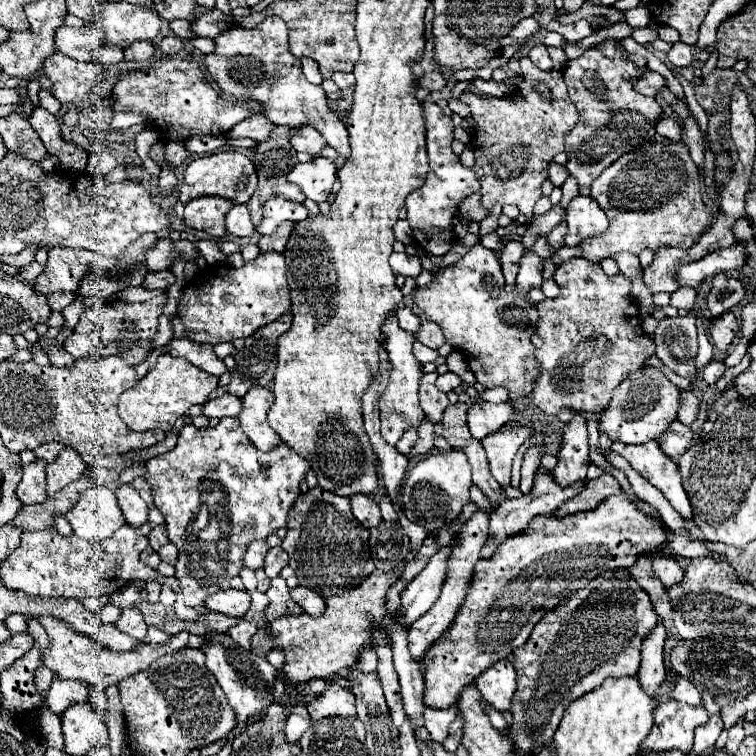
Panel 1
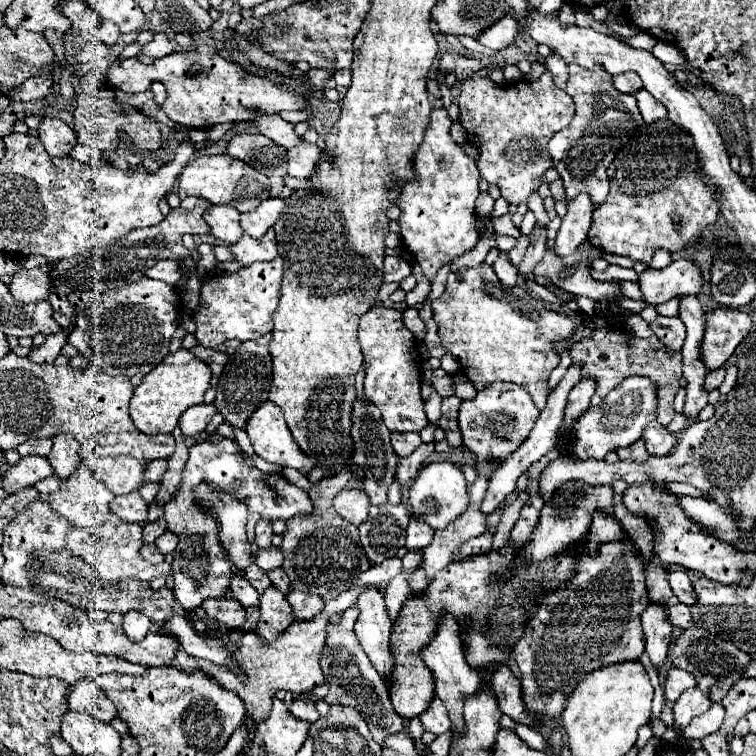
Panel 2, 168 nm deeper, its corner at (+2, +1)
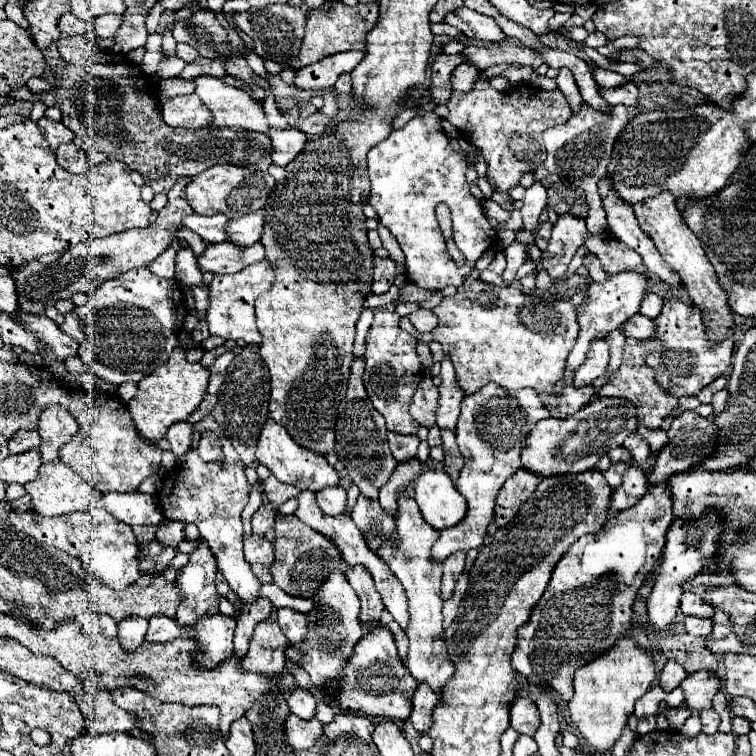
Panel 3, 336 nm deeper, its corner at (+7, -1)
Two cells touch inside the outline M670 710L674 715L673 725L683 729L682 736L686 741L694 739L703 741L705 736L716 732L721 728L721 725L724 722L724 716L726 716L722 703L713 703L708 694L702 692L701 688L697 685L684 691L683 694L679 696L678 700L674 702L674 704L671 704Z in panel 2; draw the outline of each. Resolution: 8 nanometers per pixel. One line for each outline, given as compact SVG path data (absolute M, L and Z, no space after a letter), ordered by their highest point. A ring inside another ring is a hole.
M695 685L684 691L678 700L671 704L670 710L674 715L674 724L681 729L696 719L697 715L702 715L714 704L708 694L702 692L699 686Z
M715 702L707 712L697 715L696 719L691 720L691 723L682 730L683 739L686 741L694 739L703 741L705 736L721 728L724 716L726 716L724 706L722 706L722 703Z

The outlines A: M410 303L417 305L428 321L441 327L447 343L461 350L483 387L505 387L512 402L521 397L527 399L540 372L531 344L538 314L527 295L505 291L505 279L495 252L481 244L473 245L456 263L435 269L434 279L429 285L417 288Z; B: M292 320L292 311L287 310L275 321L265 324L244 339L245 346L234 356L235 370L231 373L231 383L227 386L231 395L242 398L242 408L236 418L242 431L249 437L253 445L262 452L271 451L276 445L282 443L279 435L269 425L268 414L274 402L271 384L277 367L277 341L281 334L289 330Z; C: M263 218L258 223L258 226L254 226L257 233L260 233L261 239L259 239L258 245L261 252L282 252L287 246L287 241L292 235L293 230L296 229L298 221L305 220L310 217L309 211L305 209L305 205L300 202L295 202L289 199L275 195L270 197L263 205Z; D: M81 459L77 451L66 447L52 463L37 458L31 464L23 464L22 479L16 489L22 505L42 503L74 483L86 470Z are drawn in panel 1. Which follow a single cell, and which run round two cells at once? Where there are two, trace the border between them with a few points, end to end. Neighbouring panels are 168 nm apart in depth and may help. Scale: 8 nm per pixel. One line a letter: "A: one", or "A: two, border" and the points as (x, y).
A: one
B: two, border (270, 386), (255, 385), (241, 397)
C: two, border (297, 222), (292, 219), (284, 220), (272, 232), (262, 235)
D: two, border (48, 463), (45, 466), (45, 493), (47, 498)

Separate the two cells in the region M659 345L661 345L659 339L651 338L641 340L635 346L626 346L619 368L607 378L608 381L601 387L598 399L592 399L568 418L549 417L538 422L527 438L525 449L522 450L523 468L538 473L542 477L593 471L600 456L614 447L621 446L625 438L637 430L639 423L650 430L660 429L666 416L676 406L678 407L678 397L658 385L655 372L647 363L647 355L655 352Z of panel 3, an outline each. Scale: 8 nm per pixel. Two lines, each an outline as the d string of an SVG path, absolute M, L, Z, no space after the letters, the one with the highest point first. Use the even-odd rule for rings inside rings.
M651 338L641 340L635 346L626 346L619 368L607 378L607 382L600 389L600 397L621 397L630 400L638 406L637 418L641 426L650 430L658 430L666 420L666 416L678 407L678 397L658 385L655 372L649 363L647 355L657 350L661 345L659 339Z
M599 397L586 403L568 418L542 419L534 426L522 450L523 468L542 477L595 470L602 454L621 446L625 438L637 430L638 408L626 398Z

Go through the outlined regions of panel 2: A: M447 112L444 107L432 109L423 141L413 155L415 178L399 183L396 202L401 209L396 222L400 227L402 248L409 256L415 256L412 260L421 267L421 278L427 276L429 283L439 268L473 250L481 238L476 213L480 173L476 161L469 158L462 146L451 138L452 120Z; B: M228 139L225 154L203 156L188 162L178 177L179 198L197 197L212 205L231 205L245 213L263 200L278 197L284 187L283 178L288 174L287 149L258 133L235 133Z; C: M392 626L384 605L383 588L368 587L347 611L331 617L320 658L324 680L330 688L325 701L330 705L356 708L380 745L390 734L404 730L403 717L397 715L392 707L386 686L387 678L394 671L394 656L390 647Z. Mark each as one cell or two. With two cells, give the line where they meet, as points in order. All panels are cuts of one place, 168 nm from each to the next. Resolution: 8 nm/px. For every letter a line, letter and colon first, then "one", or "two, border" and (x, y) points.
A: one
B: two, border (225, 154), (241, 159), (257, 169), (268, 181), (269, 193), (272, 196)
C: two, border (356, 602), (359, 615), (353, 624), (354, 634), (374, 669), (386, 680)

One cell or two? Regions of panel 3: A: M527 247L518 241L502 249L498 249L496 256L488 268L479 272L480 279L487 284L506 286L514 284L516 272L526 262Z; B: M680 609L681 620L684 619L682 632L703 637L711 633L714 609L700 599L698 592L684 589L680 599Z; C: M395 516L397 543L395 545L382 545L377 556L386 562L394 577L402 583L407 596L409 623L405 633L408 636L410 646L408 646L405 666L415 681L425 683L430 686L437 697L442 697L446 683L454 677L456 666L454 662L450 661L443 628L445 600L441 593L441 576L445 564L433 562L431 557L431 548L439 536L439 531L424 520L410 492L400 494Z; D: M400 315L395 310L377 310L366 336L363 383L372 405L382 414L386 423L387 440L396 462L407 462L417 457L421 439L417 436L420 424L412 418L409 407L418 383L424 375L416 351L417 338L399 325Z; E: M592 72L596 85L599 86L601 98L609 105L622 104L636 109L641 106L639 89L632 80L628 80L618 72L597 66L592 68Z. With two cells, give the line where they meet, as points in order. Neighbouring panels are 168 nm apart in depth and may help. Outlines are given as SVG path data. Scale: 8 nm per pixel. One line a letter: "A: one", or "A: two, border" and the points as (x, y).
A: two, border (502, 249), (506, 260), (502, 276), (507, 284)
B: two, border (682, 615), (691, 614), (699, 617), (711, 617)
C: one
D: two, border (389, 431), (403, 434), (416, 435)
E: two, border (627, 79), (616, 88), (599, 89)

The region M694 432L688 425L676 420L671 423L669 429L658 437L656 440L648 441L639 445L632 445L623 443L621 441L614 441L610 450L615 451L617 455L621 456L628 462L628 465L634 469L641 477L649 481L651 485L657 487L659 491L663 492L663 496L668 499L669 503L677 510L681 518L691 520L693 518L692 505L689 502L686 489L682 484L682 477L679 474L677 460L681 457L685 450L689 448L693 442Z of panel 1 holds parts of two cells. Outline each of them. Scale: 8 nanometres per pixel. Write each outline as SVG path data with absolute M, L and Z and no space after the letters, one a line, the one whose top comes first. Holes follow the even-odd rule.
M676 420L656 440L662 452L677 461L678 457L681 457L685 453L685 450L689 448L691 442L693 442L693 438L694 432L691 428L681 423L681 421Z
M657 440L639 445L614 441L610 450L615 451L641 477L662 491L681 518L693 518L692 505L682 484L677 461L662 452Z

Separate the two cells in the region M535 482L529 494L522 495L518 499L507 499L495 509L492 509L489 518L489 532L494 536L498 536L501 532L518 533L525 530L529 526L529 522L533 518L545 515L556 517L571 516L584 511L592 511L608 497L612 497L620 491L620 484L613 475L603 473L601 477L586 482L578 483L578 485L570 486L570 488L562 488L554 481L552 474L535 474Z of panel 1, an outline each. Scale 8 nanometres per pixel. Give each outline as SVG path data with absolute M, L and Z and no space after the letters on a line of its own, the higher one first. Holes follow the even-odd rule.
M535 474L535 482L529 494L522 495L518 499L507 499L495 509L492 509L489 518L489 532L494 536L498 536L501 532L518 533L525 530L529 526L529 522L533 518L545 515L552 516L561 505L565 504L565 501L572 499L574 495L580 492L580 489L584 487L584 482L578 483L578 485L570 486L570 488L562 488L554 481L552 474Z
M603 473L601 477L586 480L584 487L572 499L565 501L555 512L556 517L571 516L584 511L592 511L608 497L620 491L620 484L613 475Z

